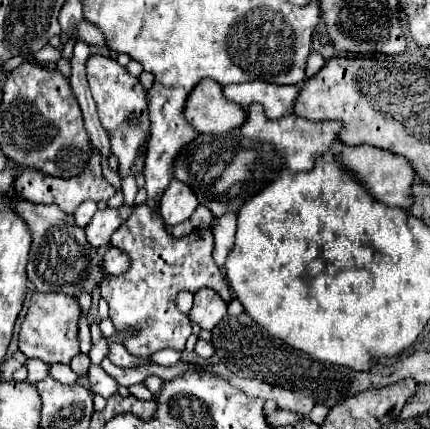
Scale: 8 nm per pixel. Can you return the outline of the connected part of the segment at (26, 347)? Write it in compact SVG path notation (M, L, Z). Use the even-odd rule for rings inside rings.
M34 291L28 313L20 329L20 351L26 357L38 357L44 363L70 363L78 349L78 319L80 307L74 297L64 293L38 293Z

